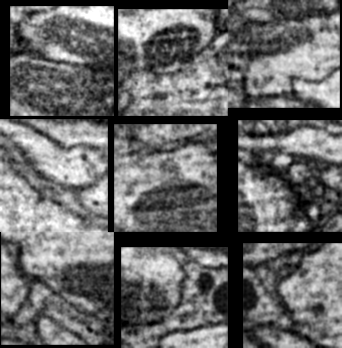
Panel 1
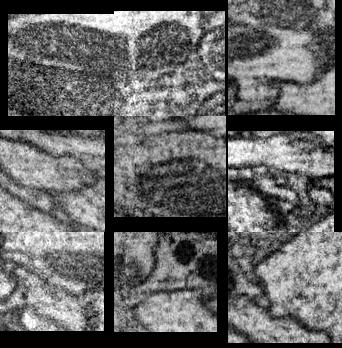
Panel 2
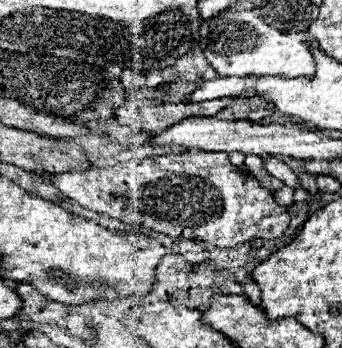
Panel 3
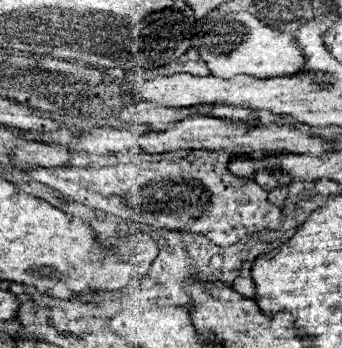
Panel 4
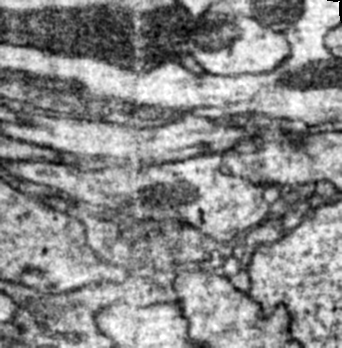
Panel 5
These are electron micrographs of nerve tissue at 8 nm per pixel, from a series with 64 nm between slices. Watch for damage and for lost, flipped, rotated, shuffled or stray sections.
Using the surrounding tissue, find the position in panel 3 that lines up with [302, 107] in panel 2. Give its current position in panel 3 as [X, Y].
[310, 108]

